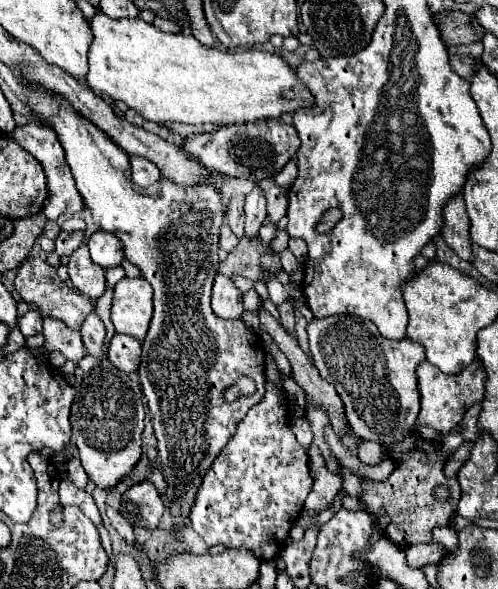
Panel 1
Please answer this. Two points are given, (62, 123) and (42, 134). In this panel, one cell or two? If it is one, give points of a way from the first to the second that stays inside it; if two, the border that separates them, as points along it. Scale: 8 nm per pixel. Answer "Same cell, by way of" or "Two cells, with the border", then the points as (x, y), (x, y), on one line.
Two cells, with the border (33, 116), (38, 117), (42, 122), (48, 123), (48, 126), (51, 126), (56, 131), (62, 143), (62, 148), (64, 148), (65, 159), (74, 179)

